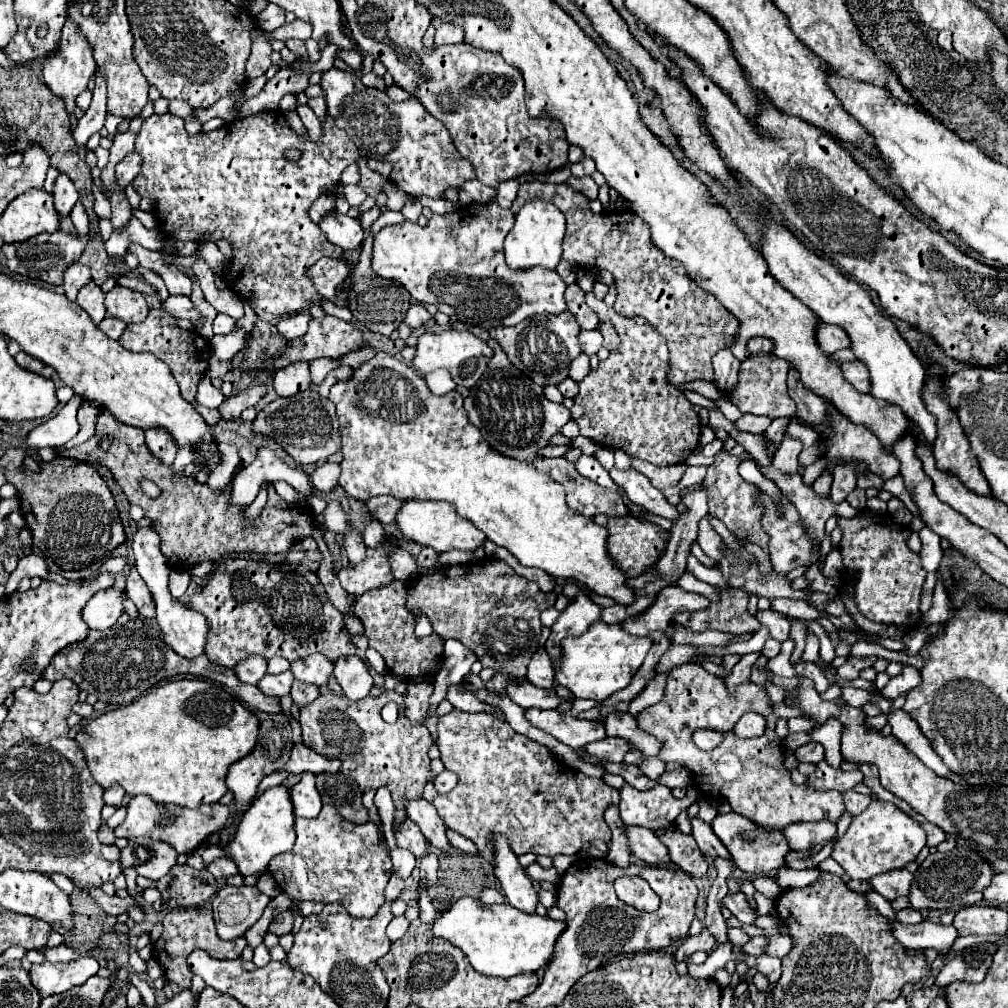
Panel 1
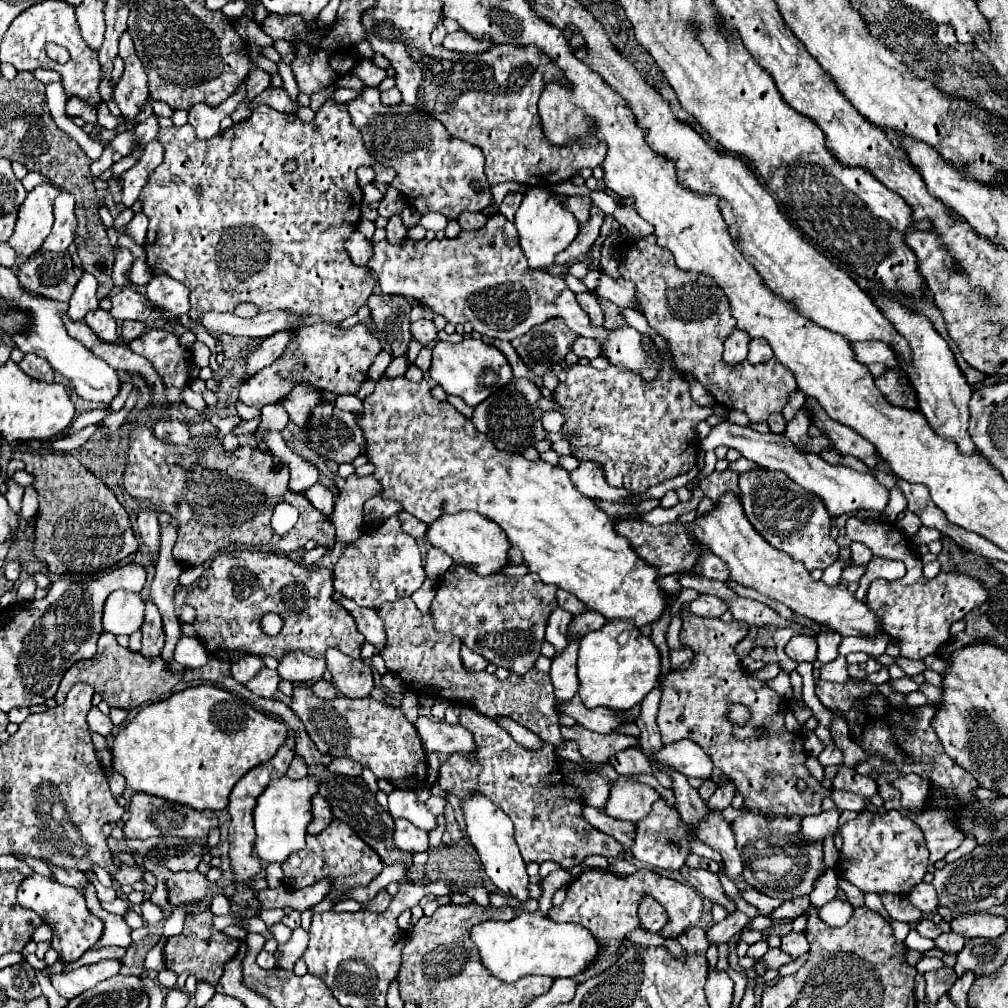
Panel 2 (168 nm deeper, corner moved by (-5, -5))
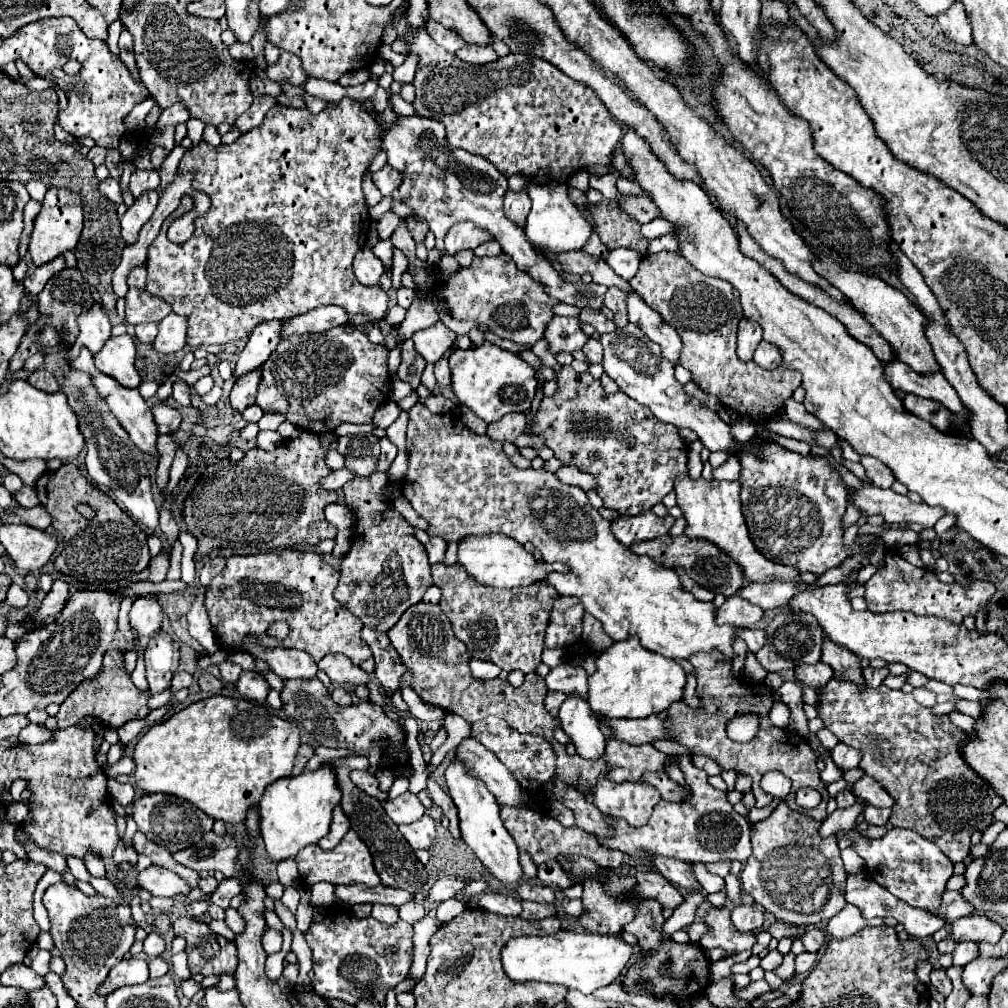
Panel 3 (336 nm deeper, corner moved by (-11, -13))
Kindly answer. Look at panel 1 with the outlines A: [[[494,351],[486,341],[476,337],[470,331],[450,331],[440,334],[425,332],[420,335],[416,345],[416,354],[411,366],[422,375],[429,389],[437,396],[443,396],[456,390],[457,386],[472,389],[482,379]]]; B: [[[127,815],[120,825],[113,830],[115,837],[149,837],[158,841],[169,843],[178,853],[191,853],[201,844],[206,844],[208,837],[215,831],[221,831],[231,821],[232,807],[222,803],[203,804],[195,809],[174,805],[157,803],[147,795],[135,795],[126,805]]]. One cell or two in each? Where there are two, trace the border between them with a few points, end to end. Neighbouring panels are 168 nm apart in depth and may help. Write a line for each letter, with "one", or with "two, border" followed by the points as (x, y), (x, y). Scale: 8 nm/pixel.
A: two, border (422, 375), (437, 368), (444, 368), (457, 385)
B: one

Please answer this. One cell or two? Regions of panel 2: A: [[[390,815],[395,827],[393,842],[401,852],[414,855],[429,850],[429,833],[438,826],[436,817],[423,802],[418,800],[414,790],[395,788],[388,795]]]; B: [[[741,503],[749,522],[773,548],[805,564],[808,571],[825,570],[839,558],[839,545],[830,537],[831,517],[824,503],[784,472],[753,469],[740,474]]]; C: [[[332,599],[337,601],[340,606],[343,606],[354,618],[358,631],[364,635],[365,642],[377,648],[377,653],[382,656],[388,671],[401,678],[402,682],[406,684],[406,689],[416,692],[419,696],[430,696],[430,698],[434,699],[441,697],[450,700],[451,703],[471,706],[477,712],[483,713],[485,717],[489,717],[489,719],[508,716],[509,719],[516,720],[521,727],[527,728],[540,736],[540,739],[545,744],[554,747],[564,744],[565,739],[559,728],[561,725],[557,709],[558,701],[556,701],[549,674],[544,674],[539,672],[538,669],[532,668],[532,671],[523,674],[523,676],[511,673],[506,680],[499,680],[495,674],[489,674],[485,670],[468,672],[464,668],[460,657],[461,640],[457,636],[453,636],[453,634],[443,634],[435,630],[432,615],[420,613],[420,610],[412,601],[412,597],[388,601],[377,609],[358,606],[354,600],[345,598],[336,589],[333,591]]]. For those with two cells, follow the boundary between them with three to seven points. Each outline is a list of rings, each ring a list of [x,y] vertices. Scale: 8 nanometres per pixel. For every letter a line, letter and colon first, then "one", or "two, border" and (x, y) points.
A: two, border (394, 819), (396, 817), (404, 817), (427, 832)
B: one
C: two, border (376, 609), (375, 612), (382, 620), (382, 629), (385, 634), (385, 642), (379, 652)

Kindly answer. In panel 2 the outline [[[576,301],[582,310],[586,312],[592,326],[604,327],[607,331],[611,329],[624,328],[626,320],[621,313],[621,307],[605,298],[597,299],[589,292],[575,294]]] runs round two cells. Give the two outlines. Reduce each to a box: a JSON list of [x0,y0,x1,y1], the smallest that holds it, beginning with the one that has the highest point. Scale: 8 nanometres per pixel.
[[575,292,604,327],[599,298,626,331]]

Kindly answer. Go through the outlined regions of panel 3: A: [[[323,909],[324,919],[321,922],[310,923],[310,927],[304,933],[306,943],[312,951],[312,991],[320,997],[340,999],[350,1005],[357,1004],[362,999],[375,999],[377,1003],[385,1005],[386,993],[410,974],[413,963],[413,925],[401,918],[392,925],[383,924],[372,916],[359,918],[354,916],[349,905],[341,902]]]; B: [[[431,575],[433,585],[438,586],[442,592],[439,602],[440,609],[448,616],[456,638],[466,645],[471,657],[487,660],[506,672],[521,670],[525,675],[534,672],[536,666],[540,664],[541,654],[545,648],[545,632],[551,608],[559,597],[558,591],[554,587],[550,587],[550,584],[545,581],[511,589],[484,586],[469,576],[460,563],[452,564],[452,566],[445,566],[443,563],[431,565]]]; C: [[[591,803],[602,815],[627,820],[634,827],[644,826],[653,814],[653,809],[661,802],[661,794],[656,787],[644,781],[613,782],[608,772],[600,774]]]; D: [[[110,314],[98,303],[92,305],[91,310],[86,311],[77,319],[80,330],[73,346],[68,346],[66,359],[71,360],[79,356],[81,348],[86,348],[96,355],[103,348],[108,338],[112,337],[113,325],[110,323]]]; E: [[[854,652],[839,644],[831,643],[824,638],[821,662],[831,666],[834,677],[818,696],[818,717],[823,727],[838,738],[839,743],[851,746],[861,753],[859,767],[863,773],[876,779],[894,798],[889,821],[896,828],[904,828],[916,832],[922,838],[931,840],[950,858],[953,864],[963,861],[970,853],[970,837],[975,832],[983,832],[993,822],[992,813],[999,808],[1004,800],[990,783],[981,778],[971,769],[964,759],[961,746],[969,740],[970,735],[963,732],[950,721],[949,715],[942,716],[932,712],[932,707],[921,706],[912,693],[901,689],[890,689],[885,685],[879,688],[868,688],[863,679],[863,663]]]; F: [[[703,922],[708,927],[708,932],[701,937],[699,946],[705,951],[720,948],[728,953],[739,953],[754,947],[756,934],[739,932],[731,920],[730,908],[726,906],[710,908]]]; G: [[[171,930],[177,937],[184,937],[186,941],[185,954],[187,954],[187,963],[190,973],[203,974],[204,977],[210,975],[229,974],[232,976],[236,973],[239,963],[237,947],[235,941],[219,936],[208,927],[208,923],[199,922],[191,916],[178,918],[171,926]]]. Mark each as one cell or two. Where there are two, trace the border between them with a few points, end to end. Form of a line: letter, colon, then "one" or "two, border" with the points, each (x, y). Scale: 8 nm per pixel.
A: one
B: one
C: one
D: one
E: two, border (834, 677), (840, 680), (853, 681), (864, 686)
F: one
G: one

